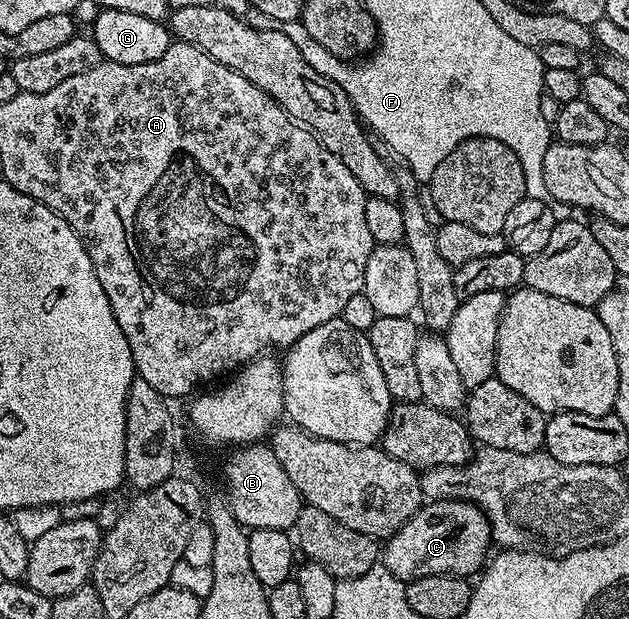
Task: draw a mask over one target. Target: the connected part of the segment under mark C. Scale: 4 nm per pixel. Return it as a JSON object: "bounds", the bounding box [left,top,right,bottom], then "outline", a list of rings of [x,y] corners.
{"bounds":[381,500,493,582],"outline":[[[432,500],[420,506],[409,522],[382,545],[381,564],[404,582],[422,576],[471,578],[488,563],[490,548],[493,548],[491,527],[477,505],[468,500]]]}

